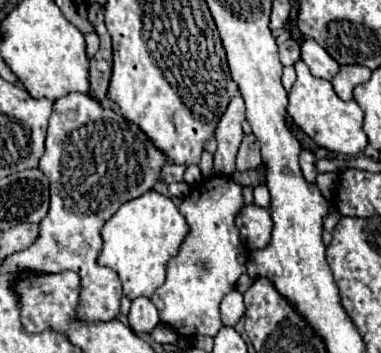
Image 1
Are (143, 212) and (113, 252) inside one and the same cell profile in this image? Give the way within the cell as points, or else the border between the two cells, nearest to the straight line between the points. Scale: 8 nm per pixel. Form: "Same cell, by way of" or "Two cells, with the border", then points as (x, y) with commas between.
Same cell, by way of (132, 232)

